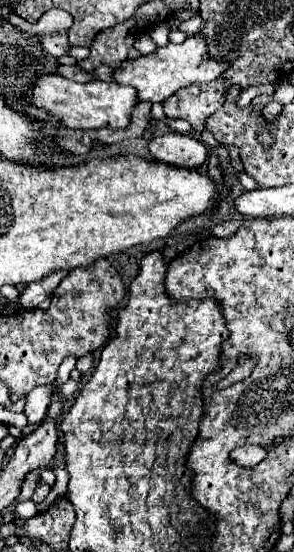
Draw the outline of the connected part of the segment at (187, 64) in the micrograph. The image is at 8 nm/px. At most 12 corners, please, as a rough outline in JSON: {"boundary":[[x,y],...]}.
{"boundary":[[196,34],[114,68],[140,102],[210,82],[226,66]]}

